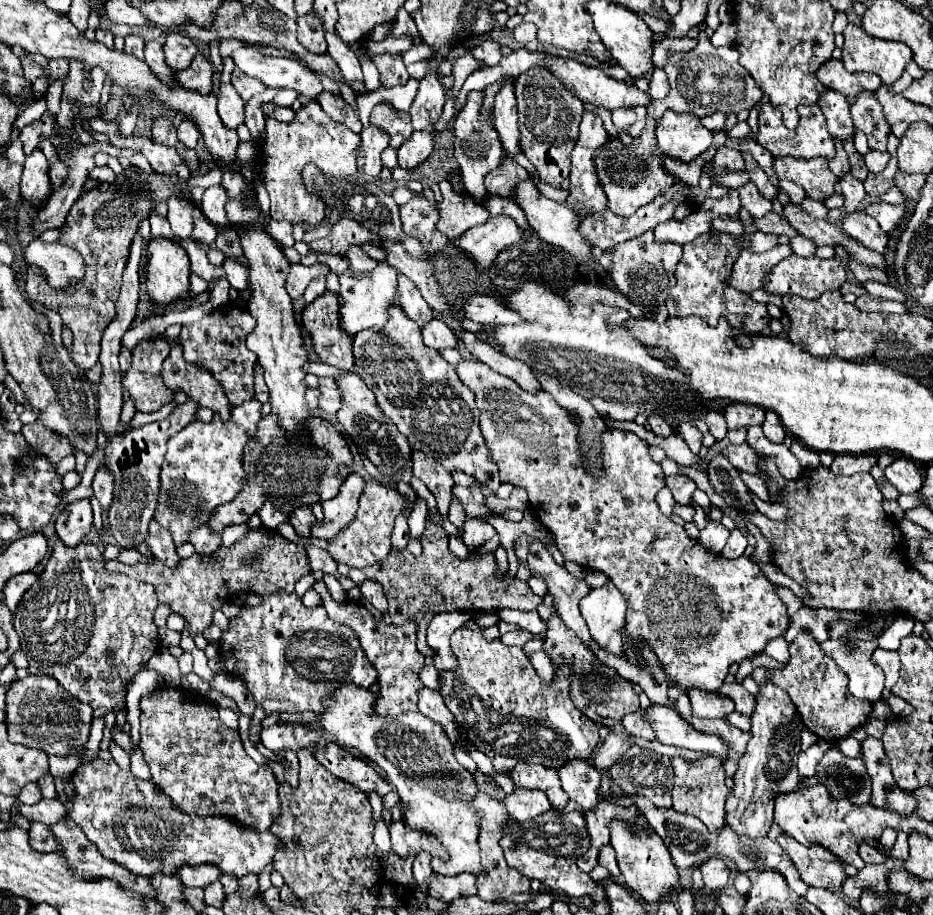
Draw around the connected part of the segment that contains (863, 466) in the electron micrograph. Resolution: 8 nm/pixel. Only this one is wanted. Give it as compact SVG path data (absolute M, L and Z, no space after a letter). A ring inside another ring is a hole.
M837 455L831 471L837 475L857 475L869 473L873 465L877 465L877 455Z

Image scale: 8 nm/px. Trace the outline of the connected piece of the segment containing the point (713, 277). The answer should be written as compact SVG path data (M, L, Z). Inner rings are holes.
M711 233L697 237L693 243L687 243L683 247L683 257L677 263L675 269L675 287L669 293L667 299L667 309L669 309L669 317L689 317L689 315L697 315L701 319L705 319L705 323L709 325L717 325L717 321L721 317L727 319L731 331L733 331L733 339L735 335L743 335L743 333L761 333L765 327L769 327L771 323L771 315L767 311L767 305L753 301L749 295L727 287L727 277L731 275L731 267L735 263L735 259L739 257L737 245L733 241L733 237L727 233L717 233L719 243L711 241Z

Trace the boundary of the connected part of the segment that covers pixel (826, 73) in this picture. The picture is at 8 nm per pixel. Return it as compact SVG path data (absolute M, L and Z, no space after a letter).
M831 59L827 63L823 63L817 69L817 79L821 79L823 85L827 85L833 91L839 91L845 97L855 97L867 89L877 89L879 87L879 79L875 75L857 75L857 73L849 73L841 61Z

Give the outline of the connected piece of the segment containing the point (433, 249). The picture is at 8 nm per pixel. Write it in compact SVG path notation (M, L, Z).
M413 197L409 203L399 207L401 223L405 235L415 237L421 245L431 253L437 255L447 245L449 239L445 235L437 235L437 219L439 219L439 205L437 201L429 201L425 197Z

